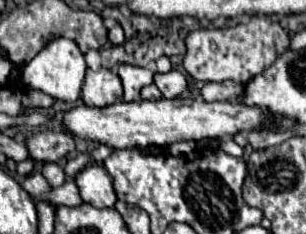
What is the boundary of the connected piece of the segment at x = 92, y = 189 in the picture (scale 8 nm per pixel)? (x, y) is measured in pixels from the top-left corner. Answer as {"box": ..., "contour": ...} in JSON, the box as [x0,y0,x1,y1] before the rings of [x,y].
{"box":[76,164,116,208],"contour":[[[88,164],[78,176],[76,186],[80,188],[80,196],[84,202],[96,206],[96,208],[108,208],[114,206],[116,194],[112,188],[112,178],[108,176],[106,168],[100,164]]]}

